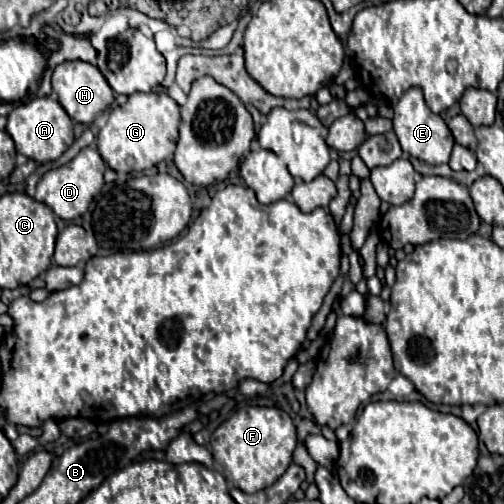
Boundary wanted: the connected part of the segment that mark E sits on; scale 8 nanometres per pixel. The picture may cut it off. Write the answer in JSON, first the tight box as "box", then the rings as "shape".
{"box":[394,88,454,164],"shape":[[[408,88],[400,100],[394,104],[394,132],[400,140],[404,152],[412,154],[414,158],[424,160],[426,164],[446,164],[454,146],[452,132],[448,130],[446,122],[440,114],[434,114],[426,102],[420,88]]]}

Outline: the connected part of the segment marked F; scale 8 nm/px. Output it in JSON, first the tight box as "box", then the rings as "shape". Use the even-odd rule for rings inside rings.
{"box":[210,406,298,494],"shape":[[[246,406],[238,410],[210,438],[214,460],[224,468],[224,478],[248,494],[272,486],[286,472],[296,444],[298,438],[292,418],[284,410],[268,406]]]}

